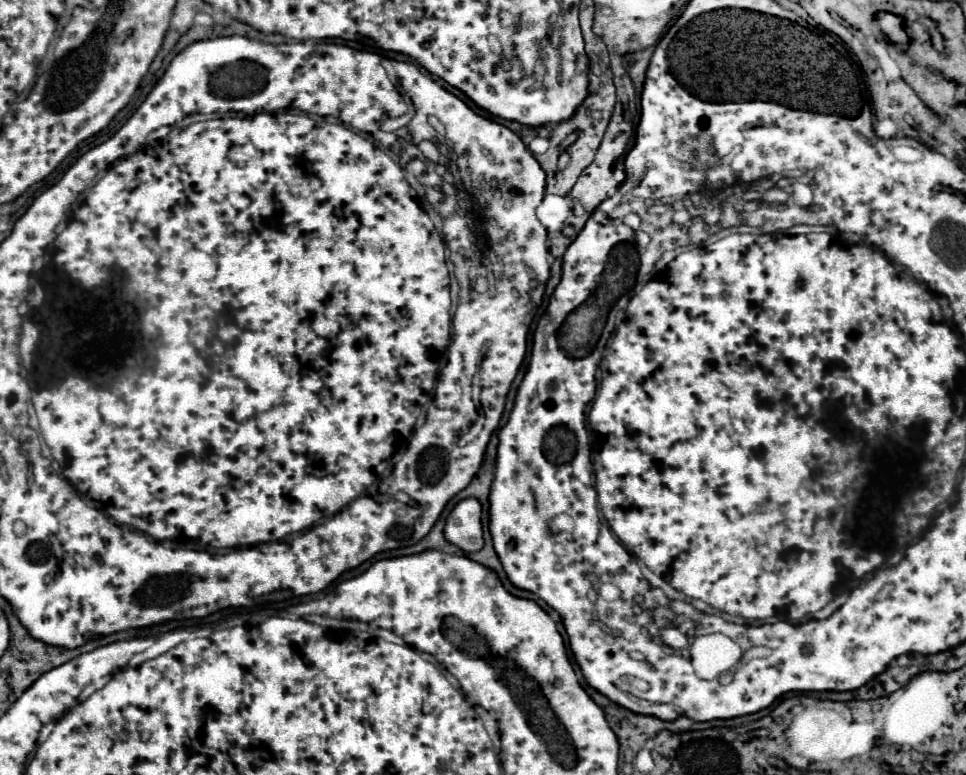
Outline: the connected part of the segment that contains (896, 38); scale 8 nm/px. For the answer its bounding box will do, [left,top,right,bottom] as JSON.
[876,13,908,43]

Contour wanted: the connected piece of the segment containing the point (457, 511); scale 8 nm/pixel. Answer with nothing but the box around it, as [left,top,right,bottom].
[444,499,484,553]

